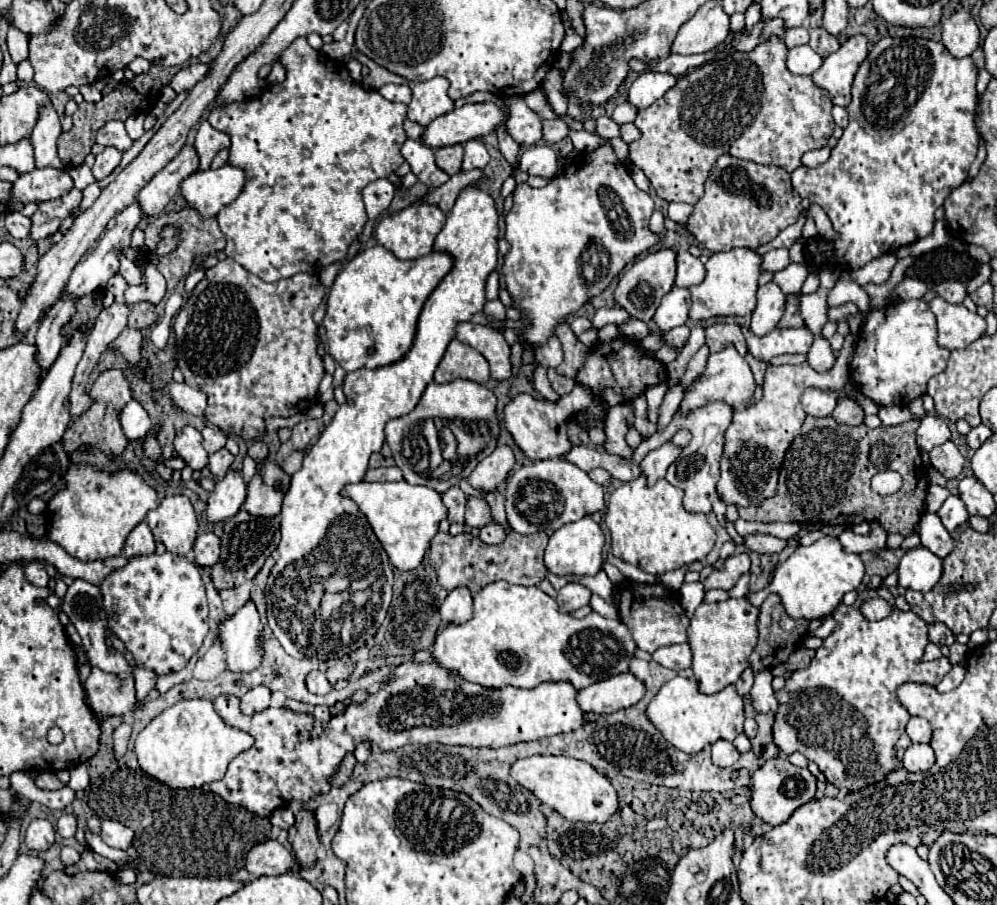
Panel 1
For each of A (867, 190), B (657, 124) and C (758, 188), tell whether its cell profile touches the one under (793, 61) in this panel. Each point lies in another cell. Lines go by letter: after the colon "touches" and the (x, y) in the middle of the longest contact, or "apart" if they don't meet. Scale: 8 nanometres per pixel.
A: apart
B: touches (789, 69)
C: apart

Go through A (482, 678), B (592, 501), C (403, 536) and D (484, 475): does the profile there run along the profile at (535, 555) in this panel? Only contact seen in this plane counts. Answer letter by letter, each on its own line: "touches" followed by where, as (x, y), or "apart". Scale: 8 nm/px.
A: touches (505, 581)
B: touches (530, 533)
C: touches (429, 544)
D: apart

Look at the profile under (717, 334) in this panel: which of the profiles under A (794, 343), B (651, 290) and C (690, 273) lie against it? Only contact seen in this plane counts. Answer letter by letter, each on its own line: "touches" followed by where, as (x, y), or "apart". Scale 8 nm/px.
A: touches (744, 337)
B: apart
C: apart

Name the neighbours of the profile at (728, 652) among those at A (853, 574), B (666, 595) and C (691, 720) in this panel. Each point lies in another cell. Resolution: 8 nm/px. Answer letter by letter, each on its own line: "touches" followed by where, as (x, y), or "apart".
A: touches (751, 603)
B: touches (687, 630)
C: touches (709, 693)

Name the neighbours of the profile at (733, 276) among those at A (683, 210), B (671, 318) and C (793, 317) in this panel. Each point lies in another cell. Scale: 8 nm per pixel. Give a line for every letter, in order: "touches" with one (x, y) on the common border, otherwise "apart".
A: apart
B: touches (689, 303)
C: apart

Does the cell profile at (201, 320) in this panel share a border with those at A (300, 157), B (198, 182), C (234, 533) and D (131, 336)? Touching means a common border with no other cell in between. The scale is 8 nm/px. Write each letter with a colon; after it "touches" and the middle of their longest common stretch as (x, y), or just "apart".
A: touches (263, 279)
B: apart
C: apart
D: apart

